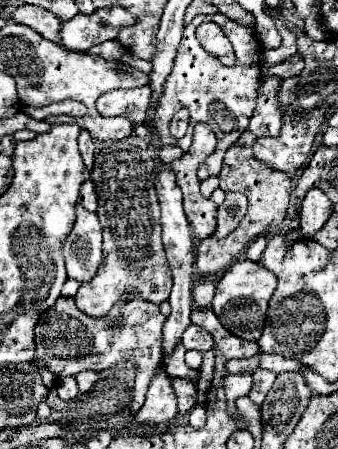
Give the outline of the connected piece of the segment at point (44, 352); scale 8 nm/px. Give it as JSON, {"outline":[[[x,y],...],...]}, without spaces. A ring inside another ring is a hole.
{"outline":[[[126,296],[116,302],[114,308],[102,318],[90,318],[80,312],[74,298],[58,298],[52,308],[48,308],[36,324],[36,358],[54,372],[58,378],[76,376],[82,370],[106,370],[120,360],[134,360],[138,368],[134,408],[142,406],[146,390],[154,374],[162,366],[162,326],[164,316],[158,304],[146,302],[138,296]]]}

